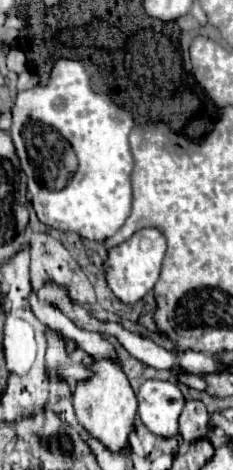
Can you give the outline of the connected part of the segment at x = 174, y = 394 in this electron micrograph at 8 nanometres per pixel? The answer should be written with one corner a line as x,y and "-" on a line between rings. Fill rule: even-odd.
146,380
138,390
138,406
140,406
140,420
142,424
156,436
168,440
178,434
178,418
184,410
186,398
182,402
182,392
178,384
174,382
162,382
162,380

